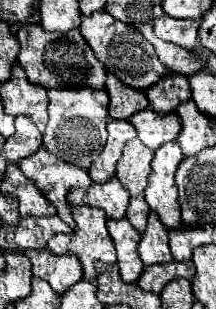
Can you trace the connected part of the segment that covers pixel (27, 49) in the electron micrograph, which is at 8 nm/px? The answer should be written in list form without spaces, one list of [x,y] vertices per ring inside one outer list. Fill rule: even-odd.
[[[23,25],[17,31],[17,39],[21,45],[19,63],[23,65],[27,79],[35,85],[41,85],[45,89],[81,89],[81,87],[93,87],[93,89],[105,89],[105,67],[95,57],[87,41],[81,37],[81,33],[75,29],[71,33],[49,33],[41,25]]]

